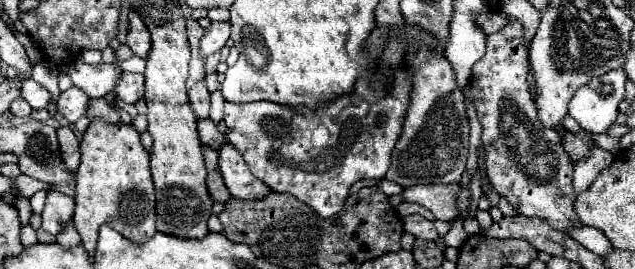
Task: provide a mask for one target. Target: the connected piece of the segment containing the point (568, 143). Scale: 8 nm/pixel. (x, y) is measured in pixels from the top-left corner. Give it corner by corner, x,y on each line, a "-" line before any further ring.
579,130
579,132
567,132
563,138
561,138
561,146
563,150
567,152
571,164
577,164
579,160
583,160
593,146
587,144
587,140
593,140
593,134
587,132
587,130

